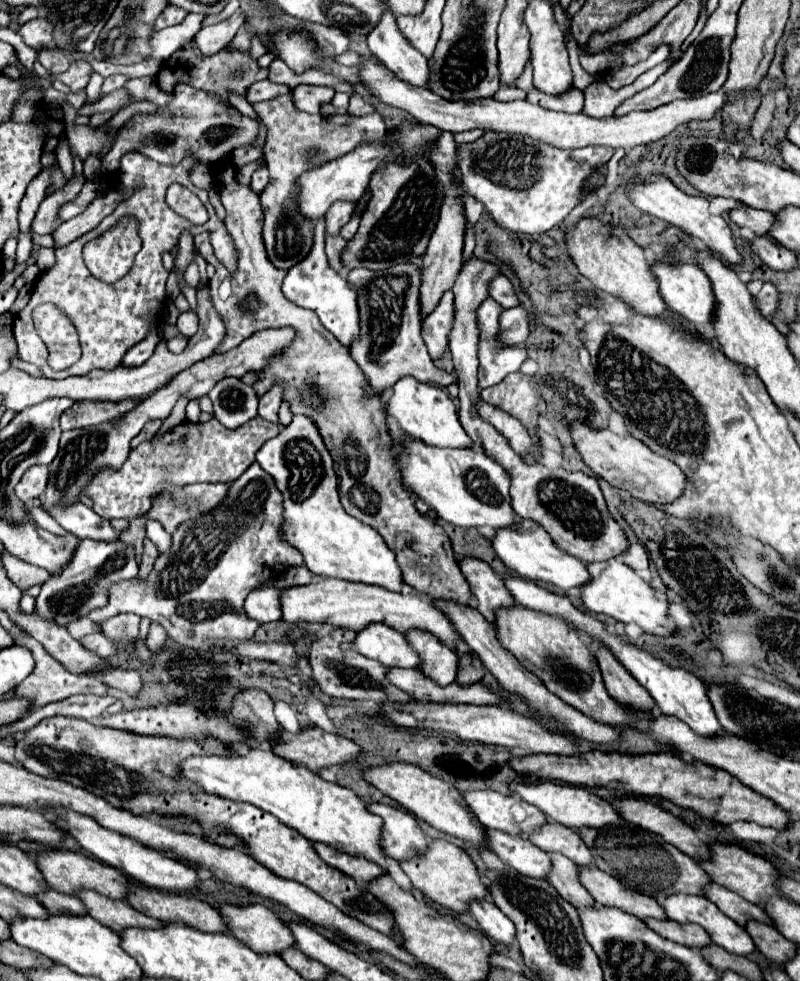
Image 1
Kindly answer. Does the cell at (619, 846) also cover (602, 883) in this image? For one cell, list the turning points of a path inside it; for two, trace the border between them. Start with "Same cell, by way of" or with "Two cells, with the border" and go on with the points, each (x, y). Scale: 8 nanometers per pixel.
Two cells, with the border (593, 865), (607, 872), (610, 876), (617, 878), (628, 888), (648, 896), (653, 896), (658, 900)

